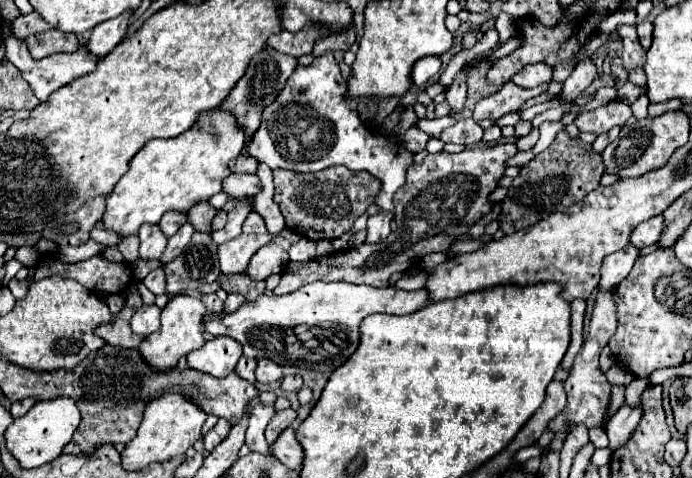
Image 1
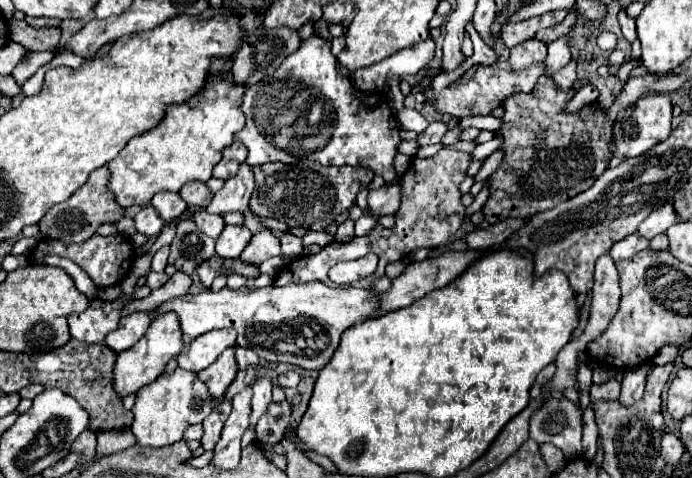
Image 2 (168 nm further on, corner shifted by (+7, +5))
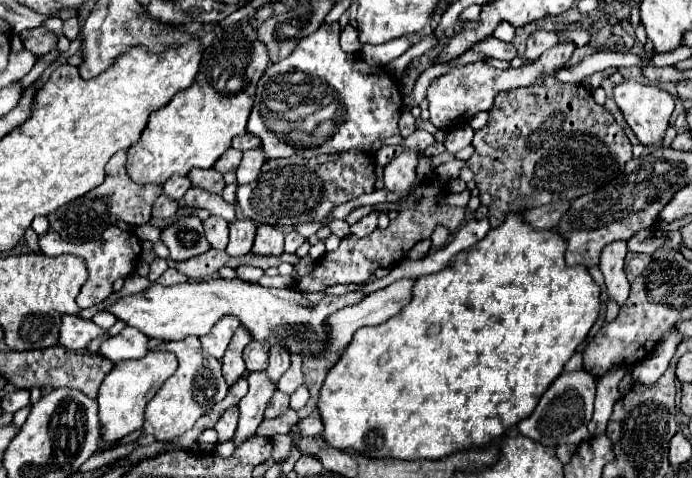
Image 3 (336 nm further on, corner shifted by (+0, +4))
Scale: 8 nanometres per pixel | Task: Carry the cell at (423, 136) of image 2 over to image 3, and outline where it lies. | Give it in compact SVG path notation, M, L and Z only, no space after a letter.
M417 129L415 133L411 133L405 141L403 141L403 145L409 149L415 149L415 151L425 151L429 145L433 145L435 143L435 137L429 133L429 131L425 131L425 129Z

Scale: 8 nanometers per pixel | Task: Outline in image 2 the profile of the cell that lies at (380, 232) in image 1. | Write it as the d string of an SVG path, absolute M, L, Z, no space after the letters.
M400 178L394 180L392 184L384 184L378 190L370 190L368 192L370 214L376 218L386 216L386 214L394 214L400 208L400 196L402 196Z

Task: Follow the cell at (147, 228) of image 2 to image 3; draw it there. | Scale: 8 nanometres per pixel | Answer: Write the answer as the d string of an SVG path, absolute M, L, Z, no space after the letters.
M159 195L159 199L157 199L155 205L153 205L153 213L151 213L151 215L157 217L157 219L169 219L169 217L175 215L177 207L179 207L177 201L171 201L169 197Z

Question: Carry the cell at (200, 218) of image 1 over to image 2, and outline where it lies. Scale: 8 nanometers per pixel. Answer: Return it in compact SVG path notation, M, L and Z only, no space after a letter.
M188 182L188 184L184 184L184 188L180 188L180 196L184 198L186 204L208 206L214 194L206 186L206 182Z

